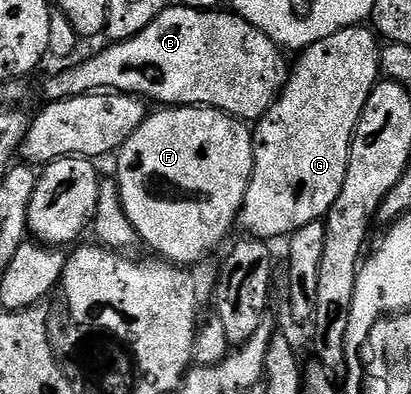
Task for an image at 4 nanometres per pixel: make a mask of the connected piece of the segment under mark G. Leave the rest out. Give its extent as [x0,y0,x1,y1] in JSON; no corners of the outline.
[238,25,382,239]

